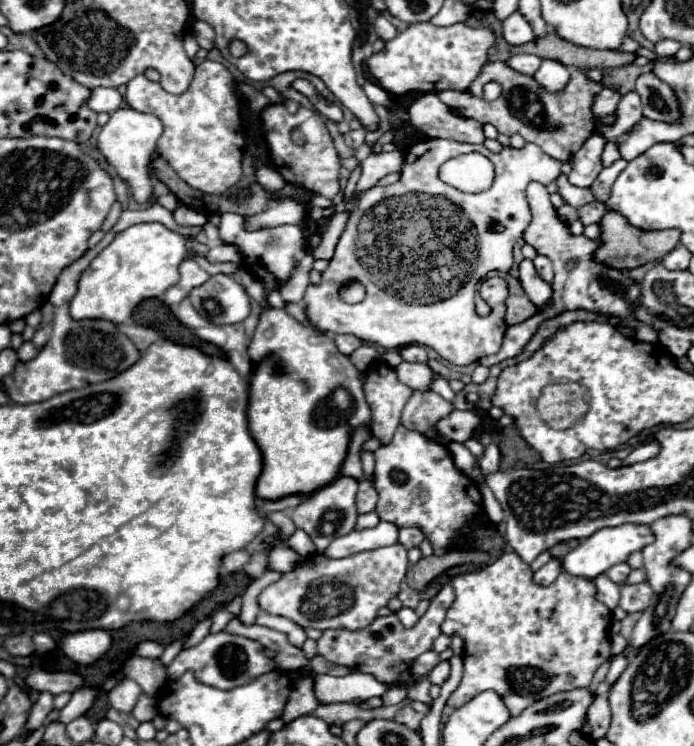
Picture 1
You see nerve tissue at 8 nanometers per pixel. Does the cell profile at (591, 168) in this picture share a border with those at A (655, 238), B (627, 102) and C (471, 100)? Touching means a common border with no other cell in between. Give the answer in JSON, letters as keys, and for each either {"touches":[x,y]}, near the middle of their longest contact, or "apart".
{"A":"apart","B":{"touches":[614,122]},"C":{"touches":[586,140]}}

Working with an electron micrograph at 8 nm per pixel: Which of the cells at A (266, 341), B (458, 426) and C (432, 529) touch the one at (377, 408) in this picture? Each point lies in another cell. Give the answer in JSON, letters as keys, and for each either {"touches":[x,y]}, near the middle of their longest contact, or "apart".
{"A":{"touches":[366,402]},"B":"apart","C":{"touches":[392,436]}}

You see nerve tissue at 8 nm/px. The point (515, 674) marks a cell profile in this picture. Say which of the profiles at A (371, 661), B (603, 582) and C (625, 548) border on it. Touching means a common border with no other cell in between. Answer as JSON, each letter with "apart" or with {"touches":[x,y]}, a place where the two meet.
{"A":{"touches":[450,606]},"B":{"touches":[598,598]},"C":{"touches":[577,576]}}

